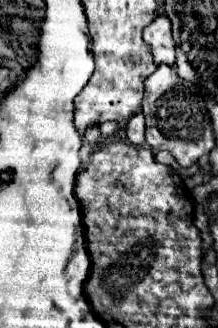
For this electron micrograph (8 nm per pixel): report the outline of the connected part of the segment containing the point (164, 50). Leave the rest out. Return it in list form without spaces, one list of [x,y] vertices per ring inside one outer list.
[[[157,16],[149,26],[145,26],[143,40],[147,46],[151,46],[155,64],[175,64],[175,44],[171,38],[171,24],[167,16]]]

